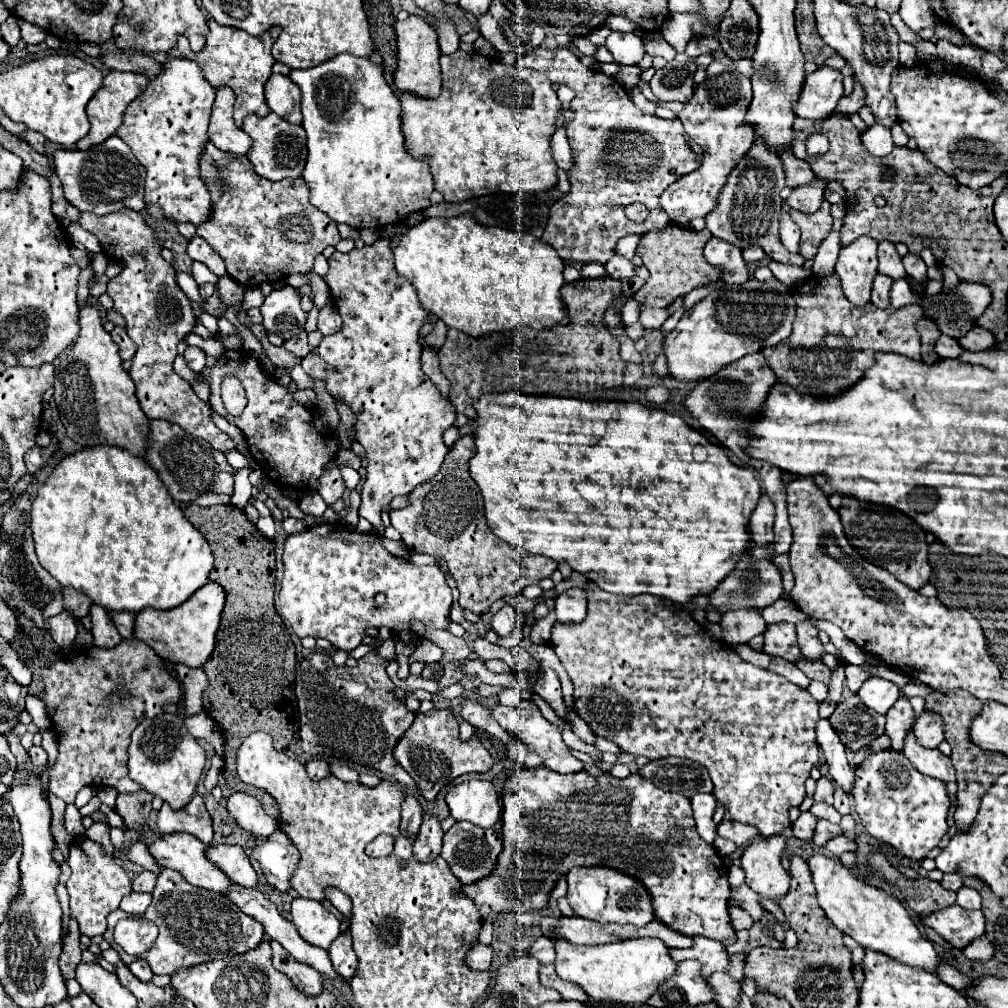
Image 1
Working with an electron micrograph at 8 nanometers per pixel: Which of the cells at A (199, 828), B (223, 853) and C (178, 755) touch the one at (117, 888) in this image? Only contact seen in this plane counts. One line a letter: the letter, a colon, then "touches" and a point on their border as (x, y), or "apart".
A: apart
B: apart
C: apart

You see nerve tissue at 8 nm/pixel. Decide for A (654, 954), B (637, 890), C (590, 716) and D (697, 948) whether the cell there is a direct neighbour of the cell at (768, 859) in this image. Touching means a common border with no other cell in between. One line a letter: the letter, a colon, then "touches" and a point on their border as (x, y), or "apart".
A: apart
B: apart
C: touches (771, 836)
D: apart

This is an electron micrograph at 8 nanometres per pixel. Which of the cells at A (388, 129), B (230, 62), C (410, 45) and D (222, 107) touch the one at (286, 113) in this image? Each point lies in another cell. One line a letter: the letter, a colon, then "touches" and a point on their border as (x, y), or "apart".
A: touches (301, 97)
B: touches (264, 93)
C: apart
D: apart

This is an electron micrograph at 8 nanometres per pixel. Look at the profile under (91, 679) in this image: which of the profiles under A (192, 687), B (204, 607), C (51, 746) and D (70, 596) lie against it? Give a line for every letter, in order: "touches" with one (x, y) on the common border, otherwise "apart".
A: touches (178, 681)
B: touches (152, 649)
C: touches (57, 746)
D: apart

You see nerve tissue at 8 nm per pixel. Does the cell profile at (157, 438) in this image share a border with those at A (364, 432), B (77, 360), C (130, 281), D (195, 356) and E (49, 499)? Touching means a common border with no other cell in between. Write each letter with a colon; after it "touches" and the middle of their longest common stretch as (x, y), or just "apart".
A: apart
B: touches (146, 438)
C: touches (188, 433)
D: apart
E: touches (162, 481)

